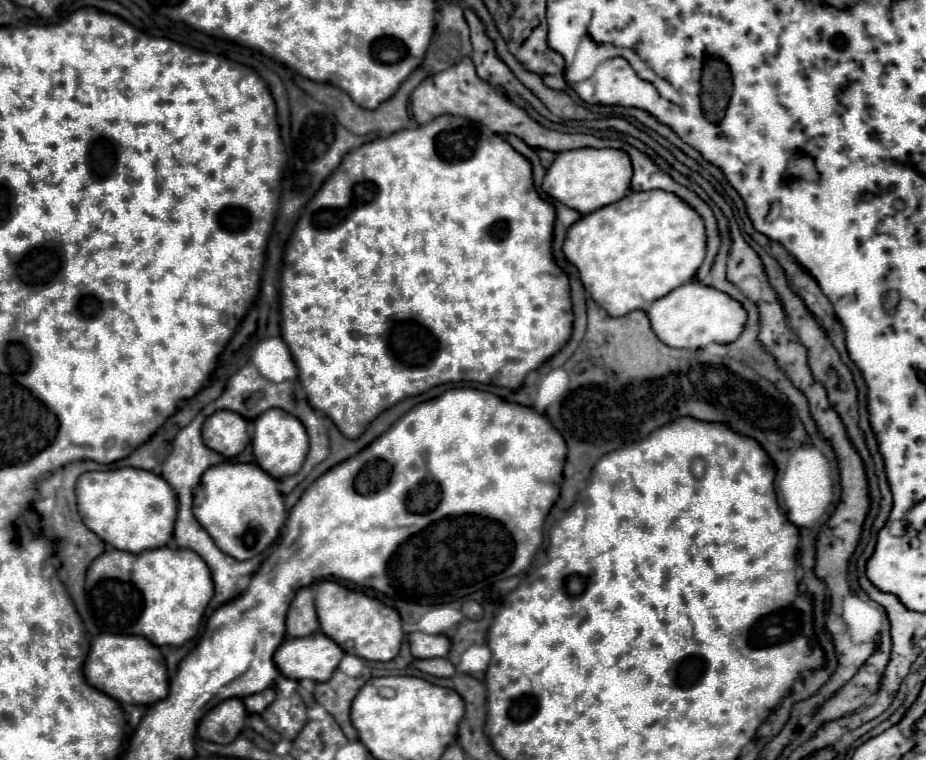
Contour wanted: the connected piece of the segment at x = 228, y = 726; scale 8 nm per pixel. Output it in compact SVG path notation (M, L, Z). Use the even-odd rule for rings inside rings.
M241 699L221 701L201 721L197 735L213 743L231 743L243 729L247 711Z

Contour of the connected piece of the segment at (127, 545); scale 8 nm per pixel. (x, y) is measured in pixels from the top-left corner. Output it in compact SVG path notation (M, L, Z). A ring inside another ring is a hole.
M133 467L83 473L77 481L77 505L83 523L101 541L129 553L165 547L177 517L177 499L169 483L151 471Z

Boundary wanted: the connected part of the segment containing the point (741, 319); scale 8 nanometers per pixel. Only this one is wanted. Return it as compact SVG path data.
M689 281L673 289L665 297L653 301L645 313L651 321L651 329L665 345L683 349L699 349L707 343L735 341L747 319L743 307L737 301L713 287L701 285L699 281Z

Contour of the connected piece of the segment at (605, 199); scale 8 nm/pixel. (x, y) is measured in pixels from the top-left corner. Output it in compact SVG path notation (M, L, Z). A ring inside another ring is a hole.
M573 149L559 153L553 161L553 165L547 169L547 175L541 183L541 189L563 203L569 209L579 211L581 215L589 215L605 205L611 205L625 197L629 189L629 177L631 177L631 165L629 157L617 149Z

